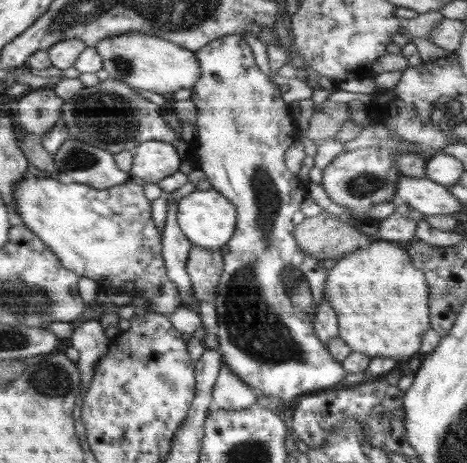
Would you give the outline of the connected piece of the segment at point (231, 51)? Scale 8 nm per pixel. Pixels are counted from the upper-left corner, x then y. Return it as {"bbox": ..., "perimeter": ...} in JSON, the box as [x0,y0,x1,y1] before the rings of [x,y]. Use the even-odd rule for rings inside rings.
{"bbox":[190,35,346,402],"perimeter":[[[226,35],[222,38],[213,40],[204,45],[200,49],[193,51],[196,61],[200,67],[200,77],[191,88],[190,100],[196,104],[197,120],[195,125],[198,127],[198,137],[195,146],[197,147],[197,156],[199,169],[206,175],[206,180],[211,184],[212,189],[217,190],[222,196],[228,198],[234,203],[237,212],[236,228],[232,238],[219,249],[223,257],[223,272],[218,284],[217,296],[215,299],[217,313],[217,336],[218,349],[223,355],[223,366],[228,366],[240,380],[251,387],[258,395],[267,397],[268,399],[278,399],[282,402],[292,401],[299,395],[307,395],[308,393],[316,393],[326,391],[329,387],[334,387],[341,380],[345,380],[346,370],[342,368],[340,362],[336,362],[330,352],[328,352],[327,344],[322,342],[313,330],[313,321],[319,308],[320,302],[324,299],[324,290],[326,285],[327,270],[323,268],[319,260],[312,258],[306,252],[303,252],[296,243],[294,238],[294,222],[292,215],[296,214],[300,209],[301,202],[307,197],[308,185],[302,180],[296,178],[288,167],[285,165],[285,152],[299,138],[299,130],[296,122],[290,115],[290,109],[286,102],[281,101],[282,91],[278,84],[274,83],[262,70],[260,70],[253,58],[253,52],[250,45],[244,41],[241,35]]]}

